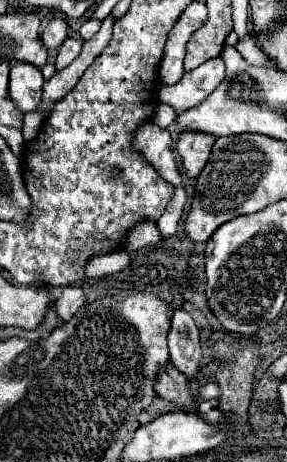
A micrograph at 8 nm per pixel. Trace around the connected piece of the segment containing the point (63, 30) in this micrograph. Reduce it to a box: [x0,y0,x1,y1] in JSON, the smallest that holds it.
[41,19,67,49]

